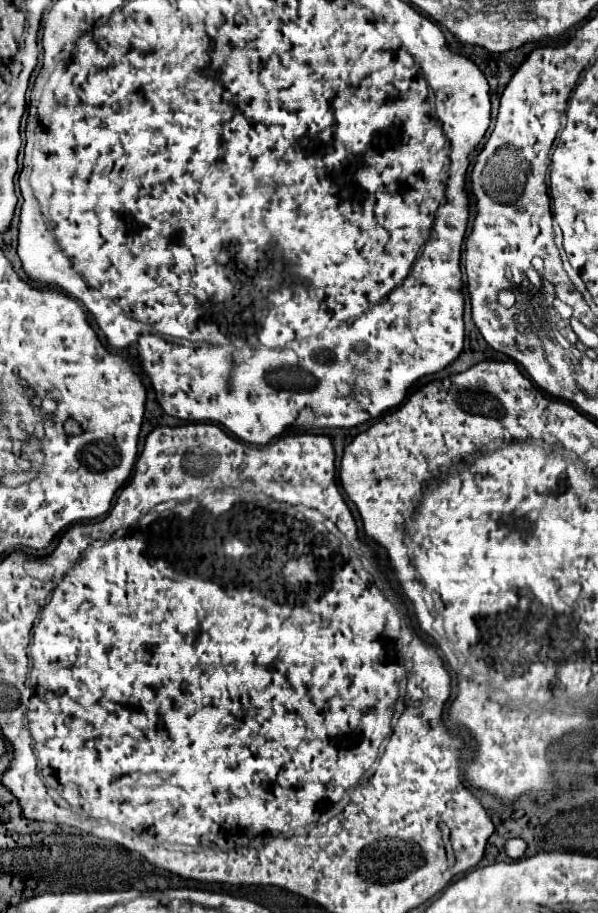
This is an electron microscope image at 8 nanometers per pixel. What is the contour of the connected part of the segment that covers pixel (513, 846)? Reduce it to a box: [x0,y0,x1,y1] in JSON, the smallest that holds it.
[504,839,526,859]

